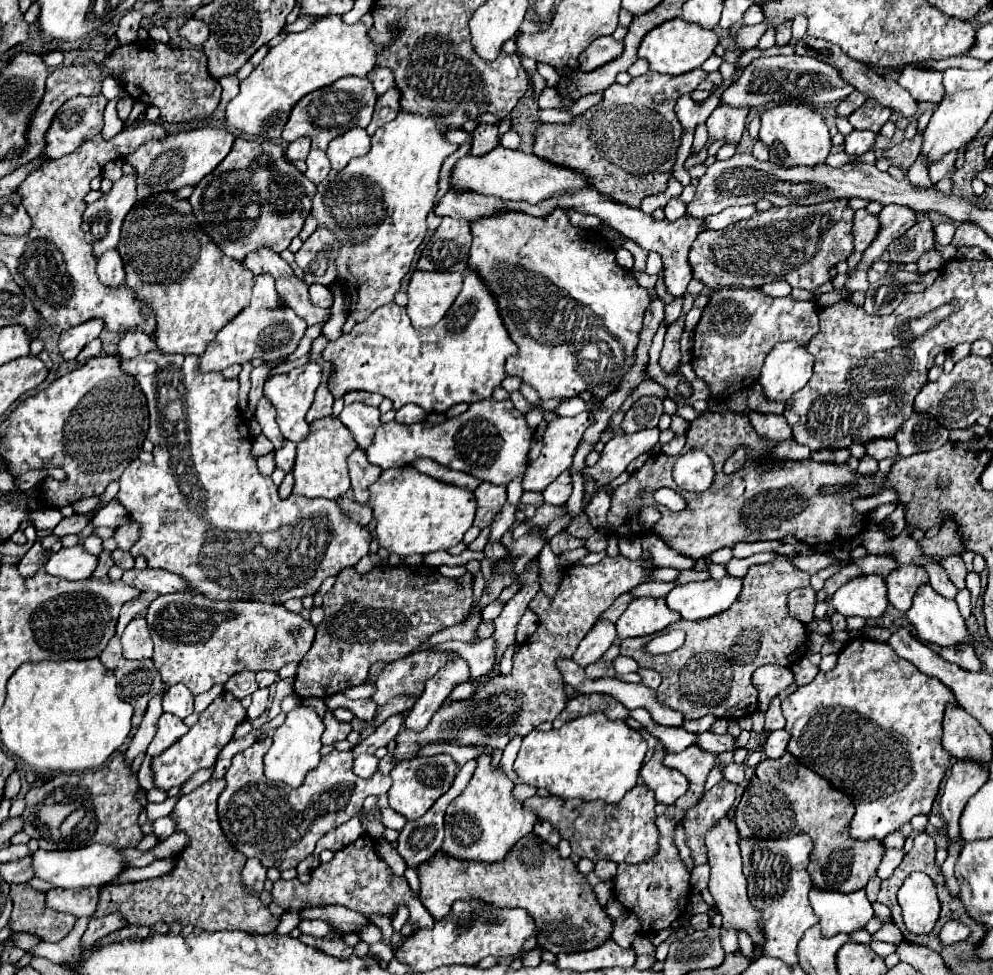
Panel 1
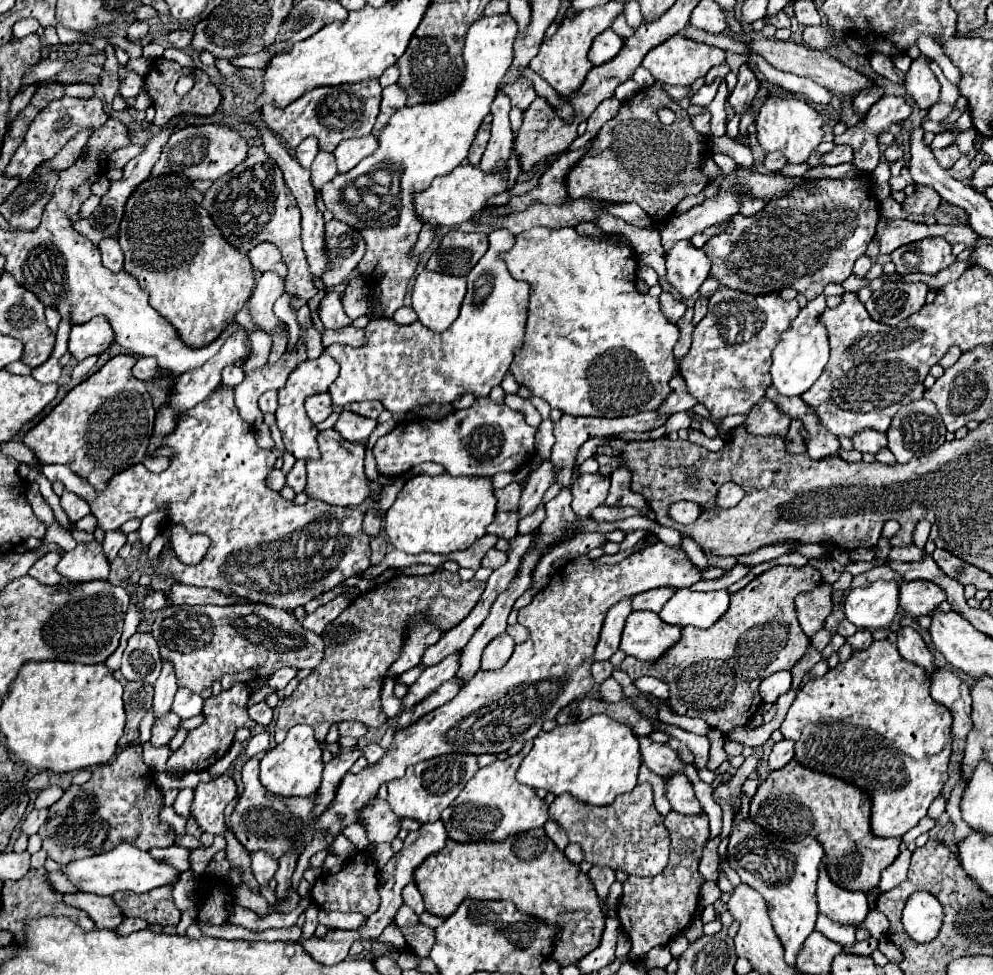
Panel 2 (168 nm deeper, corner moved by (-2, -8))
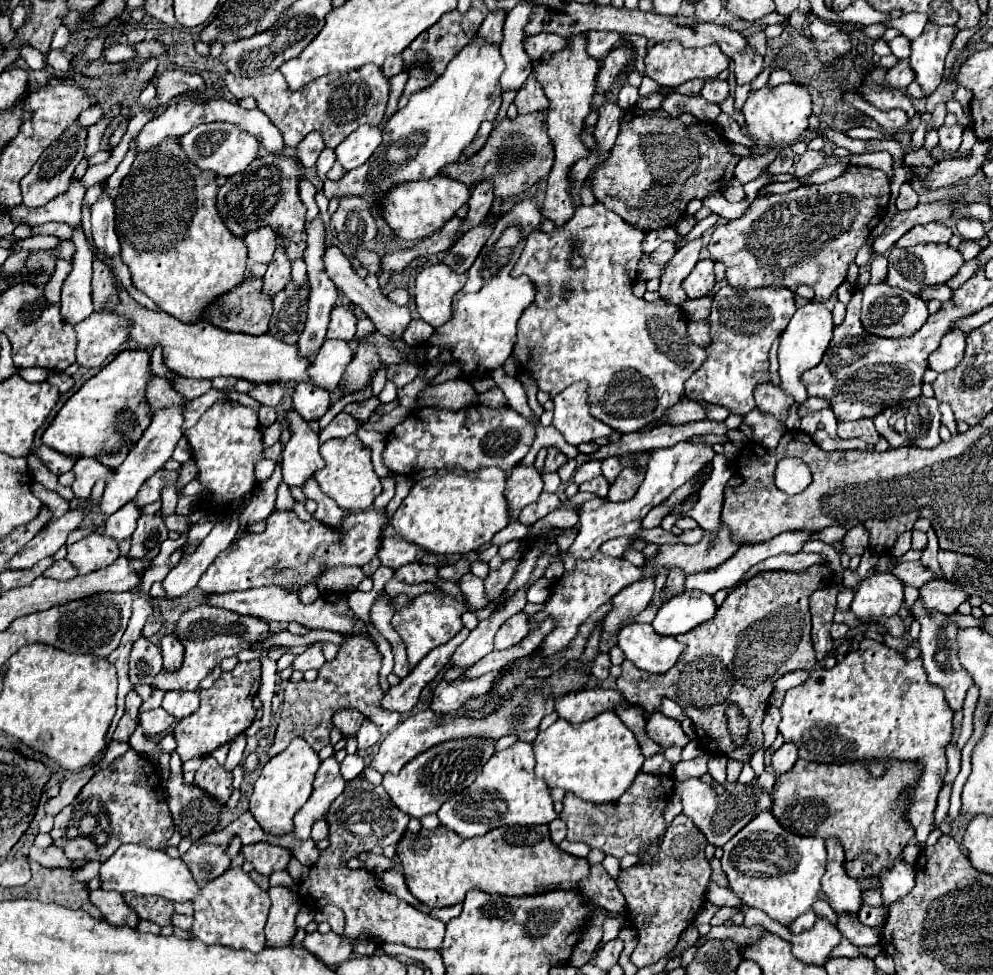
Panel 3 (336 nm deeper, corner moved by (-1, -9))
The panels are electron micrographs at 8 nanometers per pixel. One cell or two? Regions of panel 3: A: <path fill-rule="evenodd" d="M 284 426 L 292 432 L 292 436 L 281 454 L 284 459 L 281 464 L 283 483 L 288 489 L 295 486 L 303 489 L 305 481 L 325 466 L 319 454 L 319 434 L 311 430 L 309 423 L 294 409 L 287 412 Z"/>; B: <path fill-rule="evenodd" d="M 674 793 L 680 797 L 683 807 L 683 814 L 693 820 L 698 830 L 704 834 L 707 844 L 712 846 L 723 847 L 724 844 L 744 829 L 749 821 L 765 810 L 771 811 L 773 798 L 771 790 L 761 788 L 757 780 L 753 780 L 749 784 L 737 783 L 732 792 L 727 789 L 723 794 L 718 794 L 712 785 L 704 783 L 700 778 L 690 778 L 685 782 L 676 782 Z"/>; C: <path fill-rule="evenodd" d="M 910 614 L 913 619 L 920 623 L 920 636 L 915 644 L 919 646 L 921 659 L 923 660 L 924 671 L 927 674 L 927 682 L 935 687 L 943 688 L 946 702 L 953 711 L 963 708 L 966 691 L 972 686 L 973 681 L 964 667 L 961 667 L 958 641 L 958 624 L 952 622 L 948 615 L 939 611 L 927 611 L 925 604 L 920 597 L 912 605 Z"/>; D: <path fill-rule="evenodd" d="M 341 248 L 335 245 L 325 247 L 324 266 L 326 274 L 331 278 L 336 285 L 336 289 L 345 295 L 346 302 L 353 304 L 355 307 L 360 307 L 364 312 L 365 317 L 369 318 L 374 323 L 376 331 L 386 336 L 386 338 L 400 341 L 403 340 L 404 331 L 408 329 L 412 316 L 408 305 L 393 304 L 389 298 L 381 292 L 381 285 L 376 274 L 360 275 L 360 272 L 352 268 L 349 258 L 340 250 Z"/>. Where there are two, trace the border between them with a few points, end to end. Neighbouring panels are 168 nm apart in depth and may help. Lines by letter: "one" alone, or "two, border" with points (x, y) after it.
A: one
B: one
C: one
D: one

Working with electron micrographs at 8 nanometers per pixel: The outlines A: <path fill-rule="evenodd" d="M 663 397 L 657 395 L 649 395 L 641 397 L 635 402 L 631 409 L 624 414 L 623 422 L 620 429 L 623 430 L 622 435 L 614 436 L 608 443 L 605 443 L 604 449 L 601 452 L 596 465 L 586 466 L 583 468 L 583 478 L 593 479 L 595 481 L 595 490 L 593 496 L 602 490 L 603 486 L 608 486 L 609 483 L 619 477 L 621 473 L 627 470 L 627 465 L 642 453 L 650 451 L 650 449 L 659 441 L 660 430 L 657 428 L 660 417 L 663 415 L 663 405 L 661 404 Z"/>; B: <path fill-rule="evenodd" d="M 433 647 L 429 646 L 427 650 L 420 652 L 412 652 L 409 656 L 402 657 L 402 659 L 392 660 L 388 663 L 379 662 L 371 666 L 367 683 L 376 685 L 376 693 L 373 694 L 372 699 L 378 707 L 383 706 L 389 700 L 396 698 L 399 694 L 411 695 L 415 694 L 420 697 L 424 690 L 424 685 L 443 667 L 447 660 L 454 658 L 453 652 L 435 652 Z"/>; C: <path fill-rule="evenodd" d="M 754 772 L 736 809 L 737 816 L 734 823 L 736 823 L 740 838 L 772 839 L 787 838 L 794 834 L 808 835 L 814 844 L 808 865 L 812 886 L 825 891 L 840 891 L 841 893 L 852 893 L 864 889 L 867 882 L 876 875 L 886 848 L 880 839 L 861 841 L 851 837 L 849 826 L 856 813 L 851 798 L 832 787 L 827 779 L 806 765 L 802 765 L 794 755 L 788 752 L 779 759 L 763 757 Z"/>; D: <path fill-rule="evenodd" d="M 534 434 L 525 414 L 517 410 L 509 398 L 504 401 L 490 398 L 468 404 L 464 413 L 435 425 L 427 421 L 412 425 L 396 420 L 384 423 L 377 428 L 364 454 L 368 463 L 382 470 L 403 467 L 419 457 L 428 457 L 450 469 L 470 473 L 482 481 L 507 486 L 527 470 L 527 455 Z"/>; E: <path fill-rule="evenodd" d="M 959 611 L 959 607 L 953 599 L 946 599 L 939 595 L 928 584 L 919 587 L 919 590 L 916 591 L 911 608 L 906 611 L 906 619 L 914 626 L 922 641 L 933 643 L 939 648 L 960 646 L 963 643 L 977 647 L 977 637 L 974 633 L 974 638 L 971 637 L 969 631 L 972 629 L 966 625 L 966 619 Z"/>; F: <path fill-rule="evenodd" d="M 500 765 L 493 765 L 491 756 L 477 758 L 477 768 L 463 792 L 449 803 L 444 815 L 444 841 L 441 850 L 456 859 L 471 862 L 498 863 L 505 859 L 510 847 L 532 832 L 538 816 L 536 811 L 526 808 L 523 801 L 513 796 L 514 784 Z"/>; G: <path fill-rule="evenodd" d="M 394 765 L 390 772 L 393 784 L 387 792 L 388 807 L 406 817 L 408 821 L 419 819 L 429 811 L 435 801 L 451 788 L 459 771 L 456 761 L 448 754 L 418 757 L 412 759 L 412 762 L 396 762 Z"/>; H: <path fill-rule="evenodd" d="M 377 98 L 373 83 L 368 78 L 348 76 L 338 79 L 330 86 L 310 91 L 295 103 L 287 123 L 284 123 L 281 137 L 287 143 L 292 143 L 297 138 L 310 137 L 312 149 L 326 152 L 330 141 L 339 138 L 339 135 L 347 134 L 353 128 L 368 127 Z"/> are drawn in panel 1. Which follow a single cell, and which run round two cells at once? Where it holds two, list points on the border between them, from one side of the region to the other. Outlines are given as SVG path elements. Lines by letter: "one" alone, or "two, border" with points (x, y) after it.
A: two, border (656, 427), (639, 430), (622, 433)
B: one
C: one
D: one
E: one
F: one
G: one
H: one

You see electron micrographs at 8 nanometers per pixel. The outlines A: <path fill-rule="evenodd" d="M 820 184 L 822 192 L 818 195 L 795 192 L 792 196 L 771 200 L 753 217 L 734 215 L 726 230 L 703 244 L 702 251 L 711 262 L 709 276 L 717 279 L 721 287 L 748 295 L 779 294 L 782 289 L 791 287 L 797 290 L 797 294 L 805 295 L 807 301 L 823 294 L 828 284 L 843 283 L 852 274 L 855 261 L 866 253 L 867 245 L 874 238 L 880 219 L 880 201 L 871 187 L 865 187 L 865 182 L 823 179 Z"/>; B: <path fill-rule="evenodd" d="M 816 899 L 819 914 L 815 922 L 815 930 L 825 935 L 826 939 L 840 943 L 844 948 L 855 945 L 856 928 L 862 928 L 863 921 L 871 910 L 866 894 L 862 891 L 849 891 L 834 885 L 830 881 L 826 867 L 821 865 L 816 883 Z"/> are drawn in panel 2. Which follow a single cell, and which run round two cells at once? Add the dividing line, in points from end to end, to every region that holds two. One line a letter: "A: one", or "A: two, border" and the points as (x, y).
A: one
B: two, border (819, 914), (826, 915), (834, 922), (856, 927)

